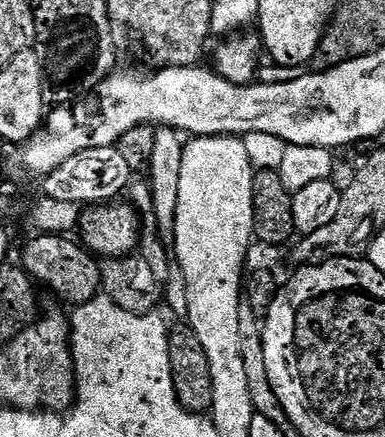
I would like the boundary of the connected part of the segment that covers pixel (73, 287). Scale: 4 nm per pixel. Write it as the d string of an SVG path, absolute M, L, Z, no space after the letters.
M36 233L24 247L22 266L29 279L41 288L49 289L72 307L95 299L101 292L101 269L99 260L79 242L60 233Z

